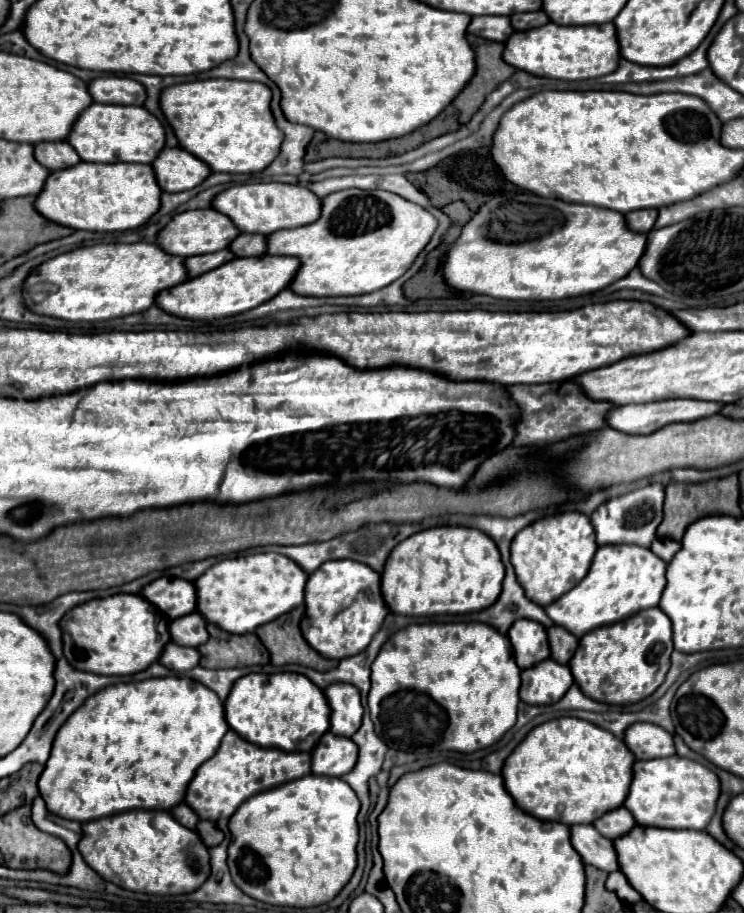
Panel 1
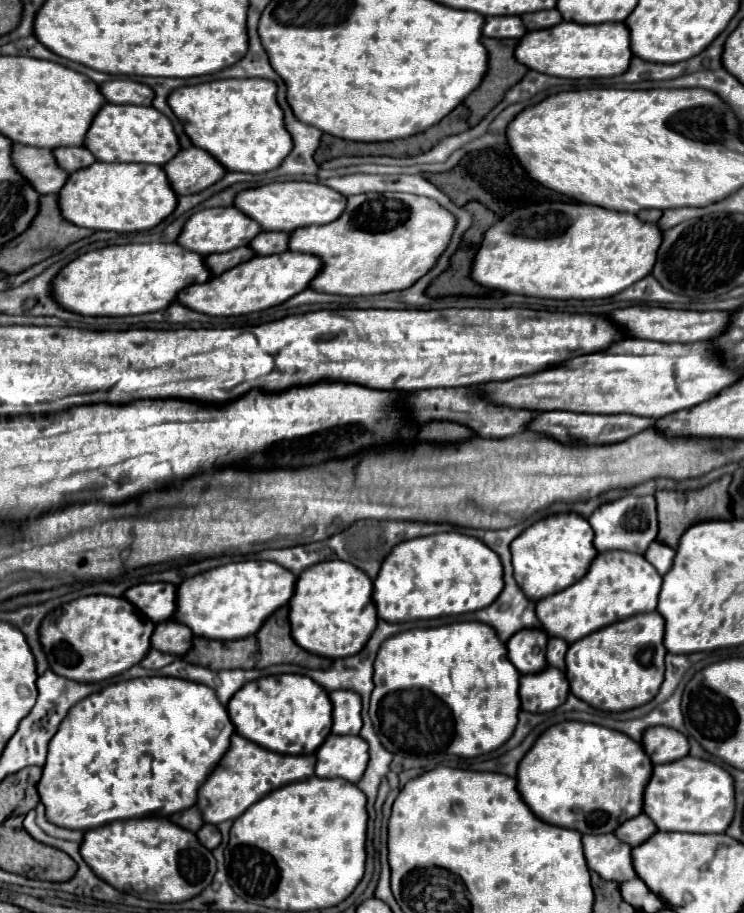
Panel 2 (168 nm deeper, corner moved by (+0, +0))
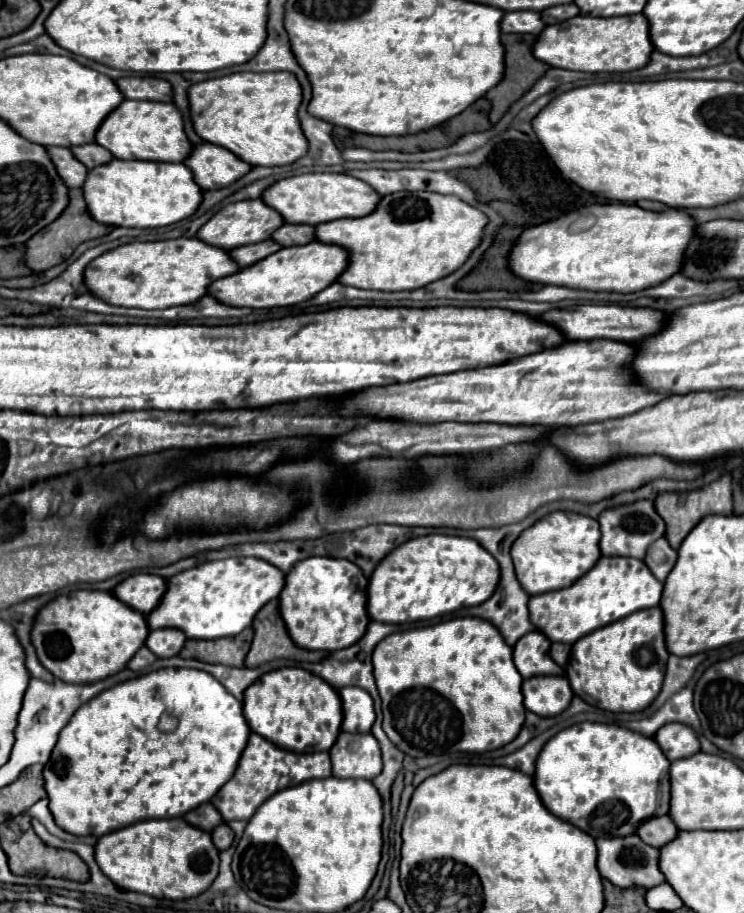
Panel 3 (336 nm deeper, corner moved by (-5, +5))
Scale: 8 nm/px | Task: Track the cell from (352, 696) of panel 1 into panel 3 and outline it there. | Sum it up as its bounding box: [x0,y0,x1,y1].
[339,686,375,732]

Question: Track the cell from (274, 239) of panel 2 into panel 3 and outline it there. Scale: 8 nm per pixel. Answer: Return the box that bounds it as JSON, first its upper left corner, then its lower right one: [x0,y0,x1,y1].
[271,224,315,246]

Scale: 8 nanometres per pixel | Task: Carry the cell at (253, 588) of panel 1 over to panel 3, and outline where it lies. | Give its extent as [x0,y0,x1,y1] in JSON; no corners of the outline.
[147,558,285,640]

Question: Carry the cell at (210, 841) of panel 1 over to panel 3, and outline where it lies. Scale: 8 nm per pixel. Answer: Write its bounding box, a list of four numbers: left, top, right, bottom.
[211,822,233,850]

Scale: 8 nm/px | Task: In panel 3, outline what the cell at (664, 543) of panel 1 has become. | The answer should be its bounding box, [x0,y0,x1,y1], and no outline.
[645,538,677,582]

